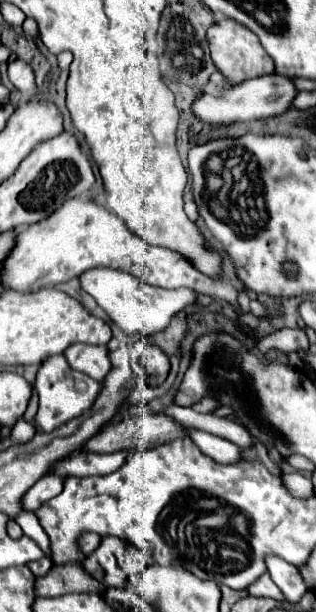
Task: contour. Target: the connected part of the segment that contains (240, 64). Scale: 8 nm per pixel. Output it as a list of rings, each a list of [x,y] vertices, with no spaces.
[[[230,19],[216,21],[208,29],[208,43],[210,43],[210,51],[212,51],[212,61],[224,73],[228,83],[238,83],[238,81],[274,73],[274,61],[260,47],[258,37],[248,27],[242,27],[240,23],[234,23]]]

